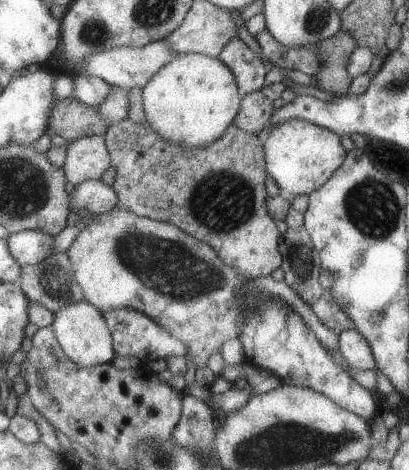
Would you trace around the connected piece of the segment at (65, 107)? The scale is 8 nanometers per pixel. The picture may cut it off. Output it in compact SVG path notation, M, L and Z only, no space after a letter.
M74 97L56 100L46 133L62 136L68 142L85 136L106 134L108 122L100 118L97 106L86 106Z

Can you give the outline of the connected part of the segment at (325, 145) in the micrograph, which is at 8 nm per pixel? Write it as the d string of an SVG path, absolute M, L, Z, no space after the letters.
M304 119L289 120L266 126L261 132L266 160L266 172L276 180L281 191L291 195L306 195L314 192L344 164L347 152L336 132Z

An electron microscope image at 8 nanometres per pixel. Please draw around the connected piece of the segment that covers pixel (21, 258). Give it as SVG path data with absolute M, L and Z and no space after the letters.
M34 229L10 233L6 242L10 254L20 266L38 264L55 252L53 249L55 237Z

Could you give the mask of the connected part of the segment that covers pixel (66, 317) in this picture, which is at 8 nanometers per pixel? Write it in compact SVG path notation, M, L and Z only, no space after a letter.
M88 301L72 303L55 312L54 324L51 327L66 356L82 367L111 363L116 356L112 332L108 328L103 312Z

